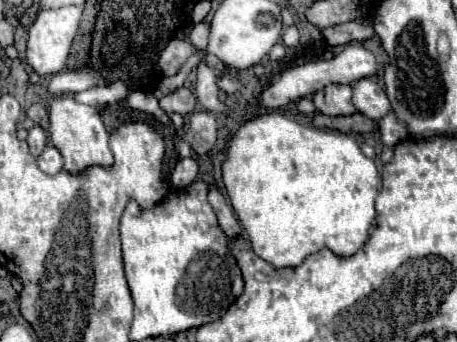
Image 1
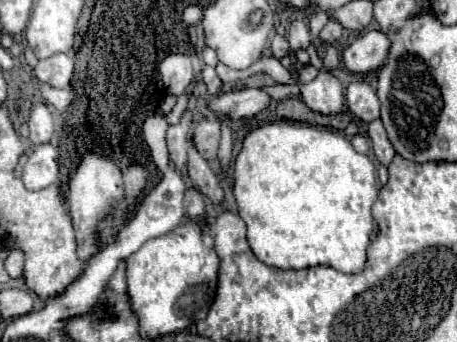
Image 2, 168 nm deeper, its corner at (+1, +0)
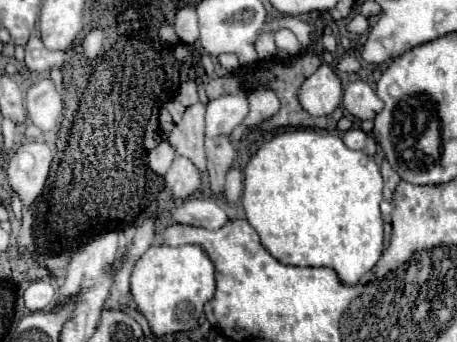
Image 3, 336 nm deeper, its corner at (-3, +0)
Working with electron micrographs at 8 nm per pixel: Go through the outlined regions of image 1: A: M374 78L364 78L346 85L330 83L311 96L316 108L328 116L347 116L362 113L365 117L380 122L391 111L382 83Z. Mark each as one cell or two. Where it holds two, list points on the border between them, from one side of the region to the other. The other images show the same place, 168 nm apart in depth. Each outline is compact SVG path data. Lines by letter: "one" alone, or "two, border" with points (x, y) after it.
A: two, border (351, 84), (351, 103), (357, 111)

